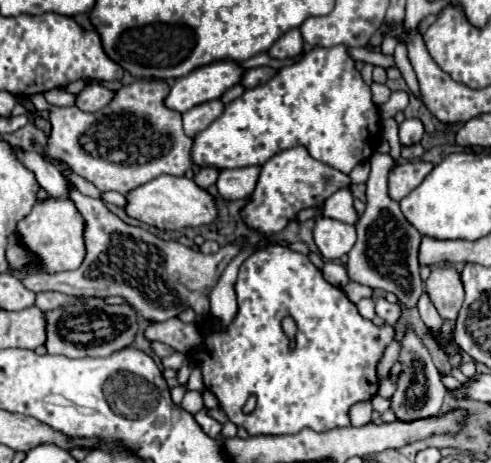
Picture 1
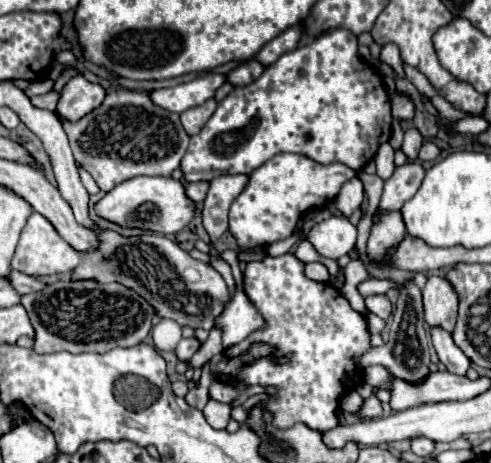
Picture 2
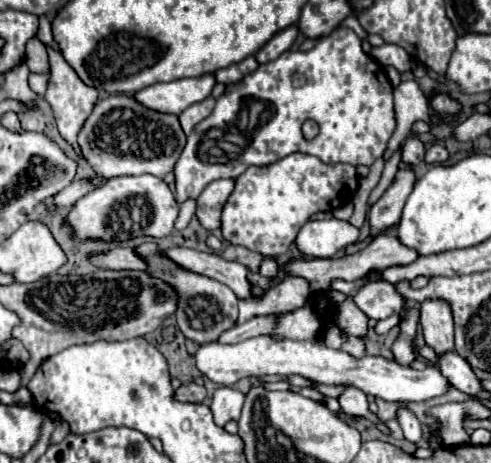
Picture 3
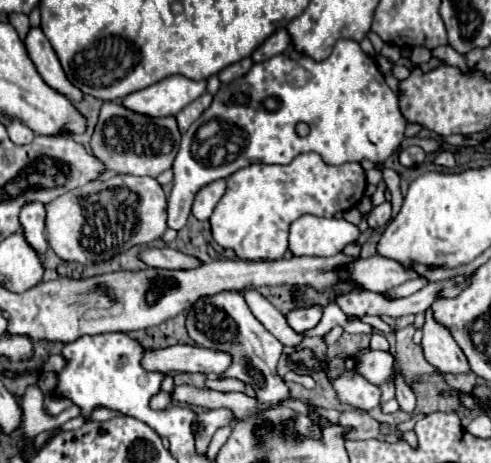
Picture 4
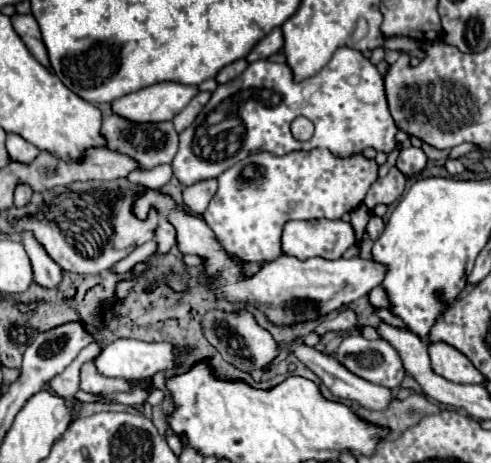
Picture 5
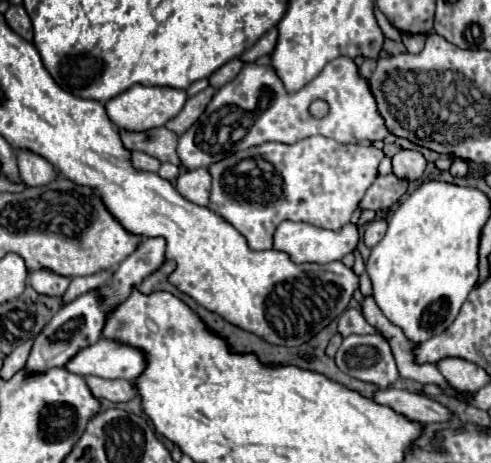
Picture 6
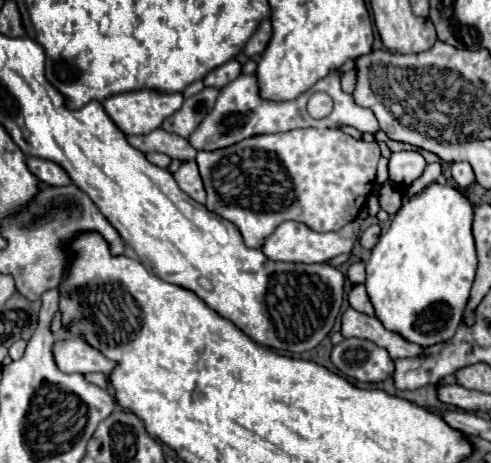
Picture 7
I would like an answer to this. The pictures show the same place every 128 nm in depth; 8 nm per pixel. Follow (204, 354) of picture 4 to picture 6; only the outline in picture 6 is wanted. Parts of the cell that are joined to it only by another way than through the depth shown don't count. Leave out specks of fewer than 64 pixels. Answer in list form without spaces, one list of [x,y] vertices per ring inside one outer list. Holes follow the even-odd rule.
[[[100,338],[98,342],[82,348],[76,356],[72,356],[64,368],[82,376],[92,374],[110,380],[134,380],[144,370],[144,356],[132,346]]]

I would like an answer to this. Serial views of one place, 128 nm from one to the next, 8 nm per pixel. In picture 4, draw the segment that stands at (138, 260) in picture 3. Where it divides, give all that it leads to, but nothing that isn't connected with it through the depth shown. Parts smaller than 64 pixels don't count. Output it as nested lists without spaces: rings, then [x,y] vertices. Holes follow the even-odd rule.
[[[150,248],[140,252],[140,258],[152,266],[152,268],[168,268],[168,270],[180,270],[180,268],[196,268],[200,262],[192,256],[186,256],[172,248]],[[248,290],[244,294],[252,314],[264,324],[264,328],[268,332],[272,332],[284,346],[288,348],[300,348],[304,336],[300,332],[296,332],[284,318],[284,314],[280,314],[266,298],[262,298],[256,290]]]

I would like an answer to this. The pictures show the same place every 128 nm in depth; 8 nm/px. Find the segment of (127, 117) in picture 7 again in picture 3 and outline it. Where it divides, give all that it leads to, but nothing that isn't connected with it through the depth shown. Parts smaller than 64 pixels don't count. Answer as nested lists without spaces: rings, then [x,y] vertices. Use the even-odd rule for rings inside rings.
[[[206,74],[200,78],[180,78],[172,82],[152,84],[136,92],[134,100],[156,112],[180,114],[190,104],[196,104],[210,96],[214,84],[216,84],[214,74]]]

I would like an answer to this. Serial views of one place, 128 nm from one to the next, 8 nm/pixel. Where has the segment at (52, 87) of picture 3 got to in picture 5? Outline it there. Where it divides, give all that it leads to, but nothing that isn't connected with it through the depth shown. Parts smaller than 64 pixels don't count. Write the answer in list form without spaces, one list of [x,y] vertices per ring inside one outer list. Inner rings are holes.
[[[14,14],[12,16],[12,26],[18,32],[18,36],[24,40],[24,44],[28,46],[28,50],[36,56],[36,60],[40,60],[46,68],[50,68],[48,64],[48,54],[46,48],[42,44],[42,36],[40,36],[40,28],[34,20],[32,14]]]

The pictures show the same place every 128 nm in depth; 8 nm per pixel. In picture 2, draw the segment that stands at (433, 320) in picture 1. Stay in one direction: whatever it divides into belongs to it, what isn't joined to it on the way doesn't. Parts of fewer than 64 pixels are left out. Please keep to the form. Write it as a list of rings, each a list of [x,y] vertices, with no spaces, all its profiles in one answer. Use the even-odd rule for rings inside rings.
[[[432,328],[432,344],[436,348],[438,360],[446,366],[448,372],[462,376],[466,374],[466,370],[470,368],[470,360],[452,342],[452,336],[448,332],[444,332],[442,328]]]

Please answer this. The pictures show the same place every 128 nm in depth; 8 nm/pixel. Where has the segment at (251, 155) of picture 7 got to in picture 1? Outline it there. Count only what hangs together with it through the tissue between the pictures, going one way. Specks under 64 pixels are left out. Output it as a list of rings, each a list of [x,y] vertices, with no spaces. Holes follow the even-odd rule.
[[[290,148],[284,152],[274,154],[262,168],[260,168],[260,178],[258,184],[248,200],[248,204],[240,210],[242,222],[260,232],[260,234],[278,234],[282,232],[288,222],[294,220],[294,216],[308,206],[316,206],[322,204],[328,196],[332,196],[336,190],[350,186],[350,176],[324,164],[314,160],[306,148]]]

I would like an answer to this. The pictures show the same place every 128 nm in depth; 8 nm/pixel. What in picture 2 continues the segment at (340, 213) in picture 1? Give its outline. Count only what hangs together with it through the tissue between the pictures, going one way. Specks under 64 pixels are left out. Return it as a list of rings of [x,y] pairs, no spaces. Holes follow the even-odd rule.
[[[352,178],[344,184],[344,188],[340,190],[340,194],[336,196],[334,204],[336,208],[344,214],[350,216],[352,212],[360,208],[364,200],[364,186],[358,178]]]

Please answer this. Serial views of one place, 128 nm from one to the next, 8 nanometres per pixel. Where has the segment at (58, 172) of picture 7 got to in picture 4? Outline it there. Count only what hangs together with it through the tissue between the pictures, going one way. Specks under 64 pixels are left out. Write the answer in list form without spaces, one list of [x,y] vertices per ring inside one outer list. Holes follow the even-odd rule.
[[[10,122],[10,124],[6,126],[6,130],[8,130],[10,140],[12,140],[14,144],[18,144],[18,146],[30,144],[30,142],[34,140],[34,136],[36,136],[28,126],[24,126],[24,124],[20,124],[20,122]]]

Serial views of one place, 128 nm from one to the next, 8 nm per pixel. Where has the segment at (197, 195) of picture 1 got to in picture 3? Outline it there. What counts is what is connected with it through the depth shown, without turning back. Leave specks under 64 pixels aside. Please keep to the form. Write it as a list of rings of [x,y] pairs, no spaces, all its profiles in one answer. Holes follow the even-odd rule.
[[[152,174],[142,176],[118,176],[110,178],[102,188],[82,196],[74,202],[64,218],[64,226],[70,236],[78,242],[104,240],[104,242],[126,242],[138,236],[164,238],[174,230],[178,216],[178,204],[168,184]]]

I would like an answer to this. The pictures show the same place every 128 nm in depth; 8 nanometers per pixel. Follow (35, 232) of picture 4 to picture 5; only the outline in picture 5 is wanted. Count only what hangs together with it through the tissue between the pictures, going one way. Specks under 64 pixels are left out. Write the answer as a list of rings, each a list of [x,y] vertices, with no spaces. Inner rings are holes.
[[[20,182],[20,184],[16,186],[16,192],[14,192],[14,204],[26,204],[26,202],[30,200],[30,196],[32,196],[30,184]],[[24,232],[24,236],[20,236],[20,240],[32,262],[34,282],[42,288],[60,286],[62,284],[62,268],[44,252],[44,248],[40,248],[40,244],[36,244],[36,240],[32,240],[32,236],[28,236],[28,232]]]

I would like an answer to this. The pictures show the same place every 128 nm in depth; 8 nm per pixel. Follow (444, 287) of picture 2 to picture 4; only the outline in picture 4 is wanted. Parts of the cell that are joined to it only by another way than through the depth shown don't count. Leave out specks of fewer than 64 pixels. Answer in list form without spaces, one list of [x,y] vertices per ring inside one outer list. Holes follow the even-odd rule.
[[[432,310],[426,312],[422,350],[428,364],[432,364],[442,374],[468,374],[470,372],[470,364],[464,352],[454,342],[448,328],[432,320]]]

